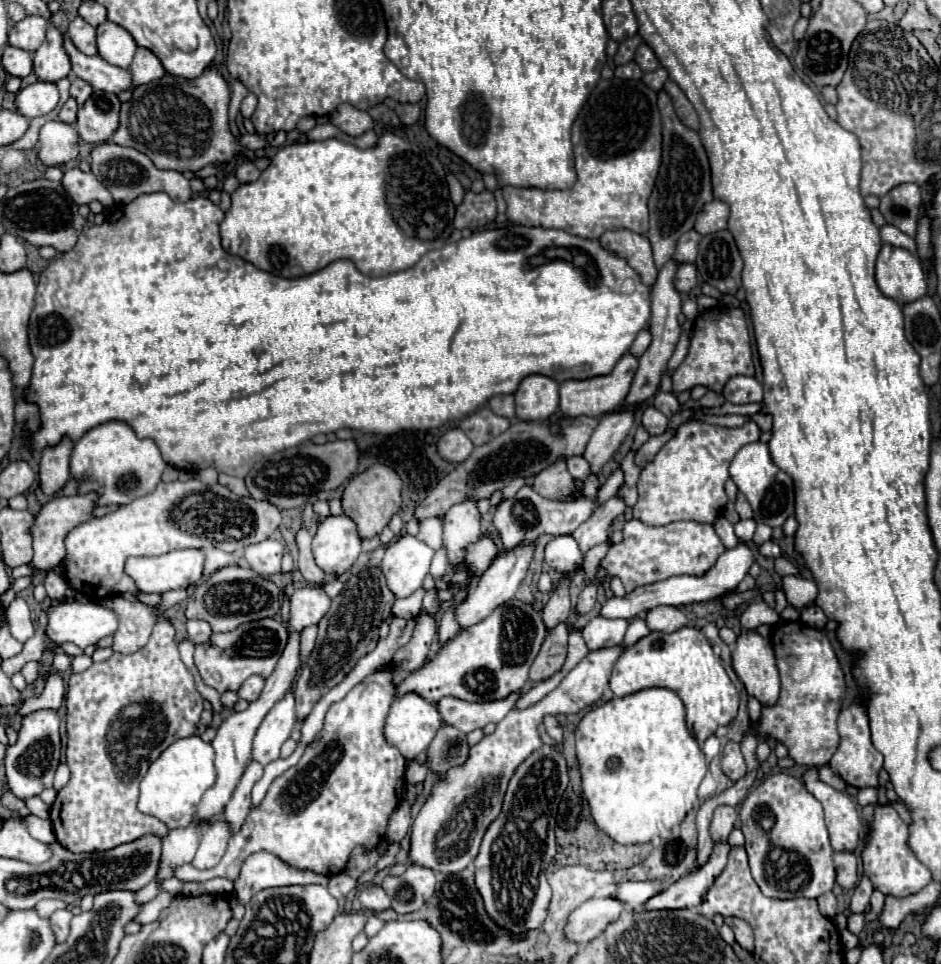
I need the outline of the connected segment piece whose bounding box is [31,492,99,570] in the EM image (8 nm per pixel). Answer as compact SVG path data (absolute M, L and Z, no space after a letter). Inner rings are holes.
M91 492L91 494L85 494L85 496L79 496L79 494L75 494L75 496L57 496L51 502L47 502L41 508L41 512L35 516L35 524L31 528L31 534L33 534L33 550L35 550L35 556L31 560L31 566L49 570L57 562L61 562L65 558L65 542L63 542L65 536L75 526L93 520L93 510L97 508L97 500L99 500L99 494Z

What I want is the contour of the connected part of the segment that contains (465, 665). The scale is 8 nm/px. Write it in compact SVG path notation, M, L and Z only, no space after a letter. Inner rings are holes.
M509 600L501 608L495 608L493 614L487 616L481 624L459 632L455 638L443 644L419 670L411 672L403 682L395 684L395 696L415 692L427 702L437 702L445 696L461 698L467 702L503 700L525 686L529 678L529 664L535 660L545 632L547 628L543 618L531 604ZM479 670L487 670L489 674L481 674Z

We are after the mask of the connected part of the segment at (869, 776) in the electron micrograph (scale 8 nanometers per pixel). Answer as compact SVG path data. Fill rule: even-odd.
M859 698L839 714L837 726L839 726L841 742L839 742L837 752L831 758L829 766L833 768L833 772L837 772L851 786L857 786L857 788L877 786L877 774L883 766L883 756L873 748L873 742L871 742L871 736L869 736L867 710L865 710L865 706L859 704Z

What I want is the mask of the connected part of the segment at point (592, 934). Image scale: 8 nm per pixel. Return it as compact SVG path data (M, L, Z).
M609 896L589 898L569 914L563 928L565 938L575 944L587 944L589 940L597 938L607 928L607 924L617 920L623 908L625 904Z

